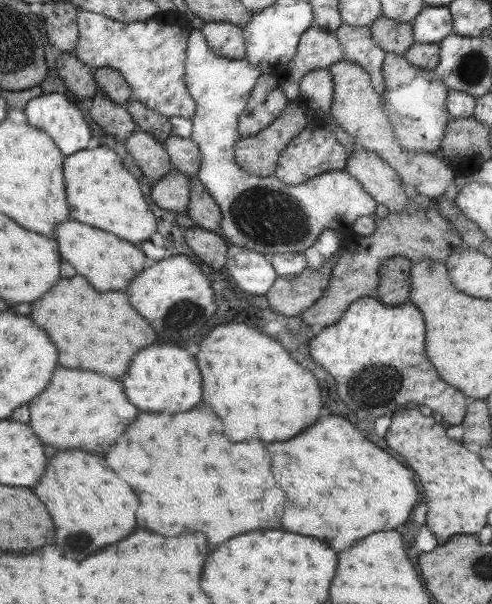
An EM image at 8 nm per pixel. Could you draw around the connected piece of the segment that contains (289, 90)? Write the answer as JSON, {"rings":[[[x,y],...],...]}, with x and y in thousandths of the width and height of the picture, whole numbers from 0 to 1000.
{"rings":[[[642,43],[626,45],[610,58],[602,89],[563,124],[579,161],[604,167],[610,132],[618,124],[634,116],[663,114],[695,98],[695,78],[679,56]]]}

